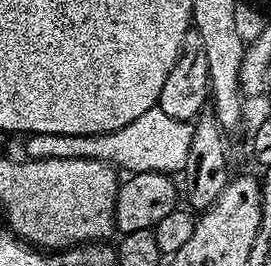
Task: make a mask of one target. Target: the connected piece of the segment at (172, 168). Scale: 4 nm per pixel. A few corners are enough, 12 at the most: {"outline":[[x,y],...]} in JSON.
{"outline":[[157,105],[103,135],[29,134],[30,159],[102,161],[124,173],[183,172]]}

